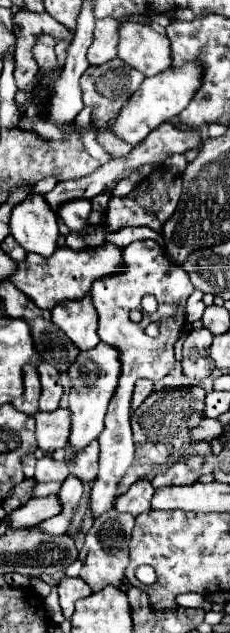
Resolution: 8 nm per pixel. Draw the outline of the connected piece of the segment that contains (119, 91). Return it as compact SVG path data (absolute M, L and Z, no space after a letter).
M114 58L110 62L106 62L106 64L100 64L100 66L88 66L88 70L82 74L84 104L88 104L92 108L92 124L98 130L96 140L114 158L122 158L122 156L130 154L130 144L126 144L120 136L112 134L110 126L114 124L116 116L120 114L120 110L128 102L128 98L138 90L138 86L142 84L142 80L144 80L144 74L138 72L138 70L134 70L134 68L130 68L120 58Z

